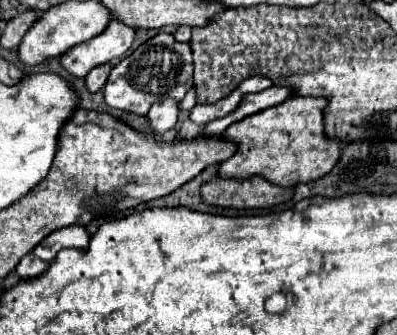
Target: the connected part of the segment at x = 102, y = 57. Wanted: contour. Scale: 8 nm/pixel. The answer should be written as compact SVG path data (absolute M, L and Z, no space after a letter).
M109 22L109 26L99 36L71 48L71 52L63 54L59 62L73 76L85 78L87 72L97 64L123 58L125 52L131 48L135 36L137 36L135 28L121 22Z

